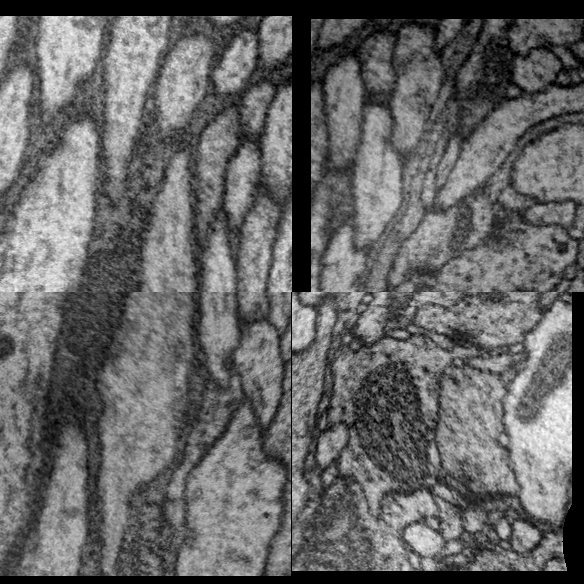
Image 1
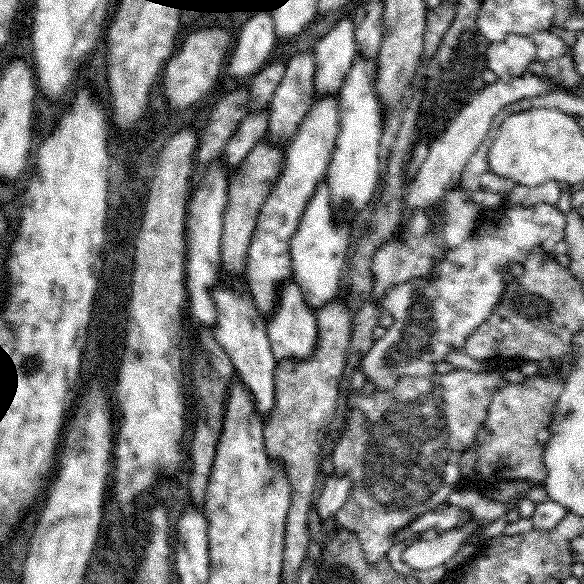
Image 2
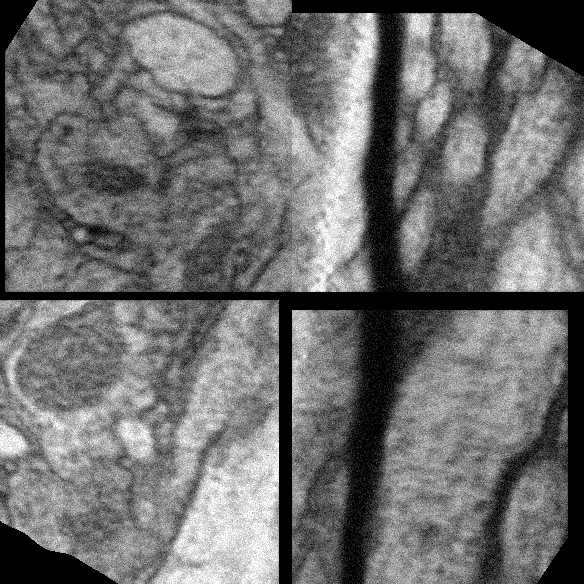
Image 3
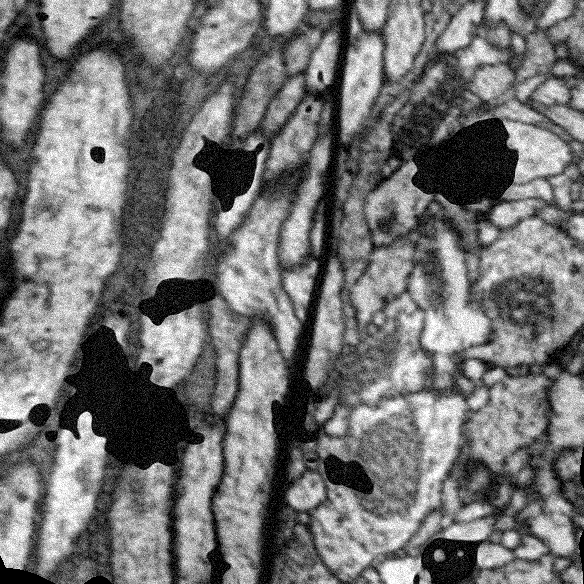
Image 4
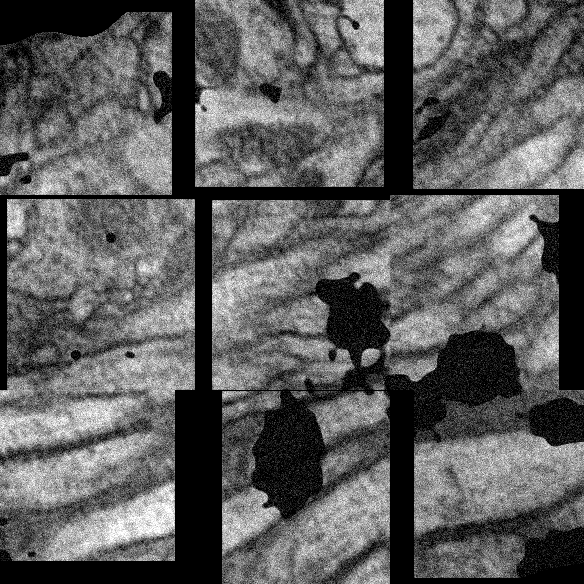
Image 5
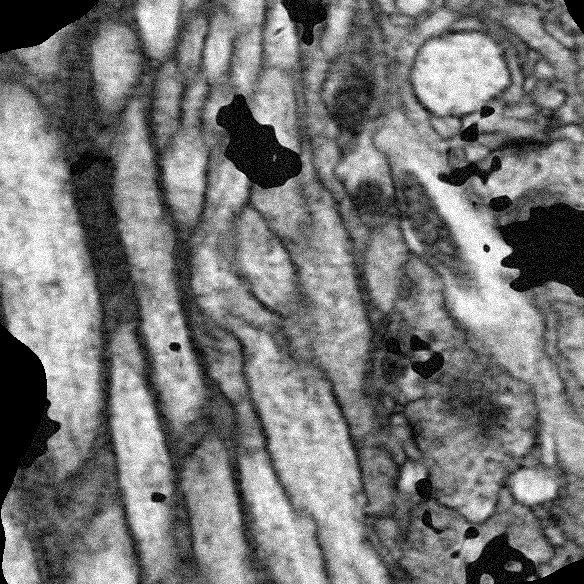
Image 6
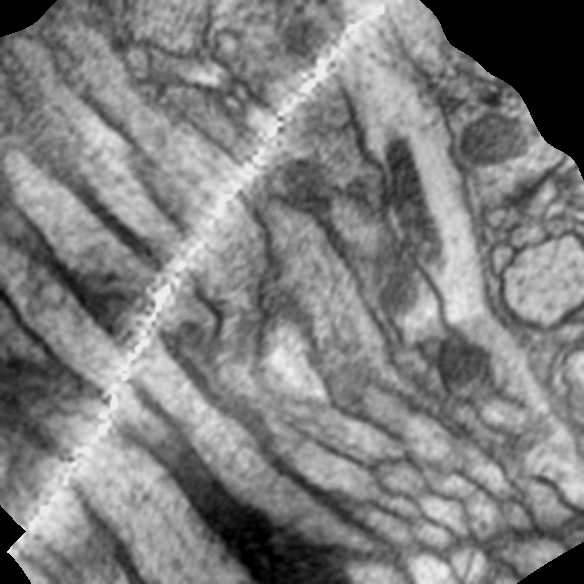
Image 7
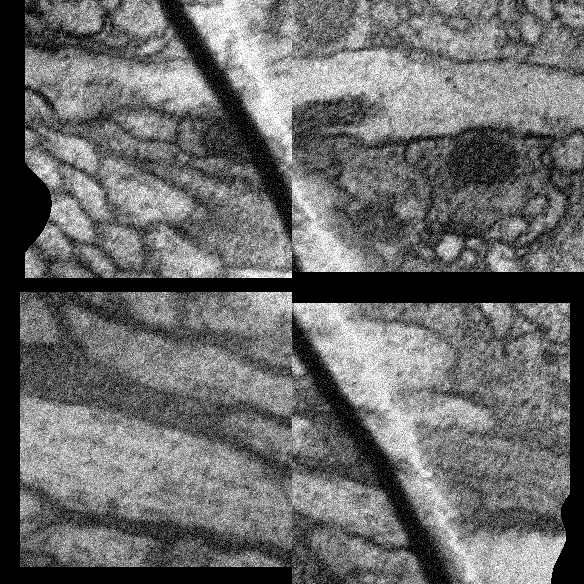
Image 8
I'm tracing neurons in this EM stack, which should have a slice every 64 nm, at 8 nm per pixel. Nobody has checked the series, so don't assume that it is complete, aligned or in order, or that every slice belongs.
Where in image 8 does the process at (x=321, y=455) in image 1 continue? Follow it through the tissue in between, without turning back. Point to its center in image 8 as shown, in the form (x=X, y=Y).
(x=502, y=257)

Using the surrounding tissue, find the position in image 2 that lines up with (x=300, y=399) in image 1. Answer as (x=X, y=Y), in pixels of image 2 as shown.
(x=305, y=424)

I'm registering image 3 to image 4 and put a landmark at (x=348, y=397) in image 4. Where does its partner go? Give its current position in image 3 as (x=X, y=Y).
(x=167, y=342)

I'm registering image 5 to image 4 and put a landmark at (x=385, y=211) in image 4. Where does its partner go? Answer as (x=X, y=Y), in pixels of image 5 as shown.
(x=330, y=182)

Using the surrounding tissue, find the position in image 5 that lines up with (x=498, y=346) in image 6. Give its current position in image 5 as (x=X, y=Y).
(x=107, y=167)

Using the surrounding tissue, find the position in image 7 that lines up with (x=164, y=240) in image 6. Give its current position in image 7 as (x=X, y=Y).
(x=230, y=427)

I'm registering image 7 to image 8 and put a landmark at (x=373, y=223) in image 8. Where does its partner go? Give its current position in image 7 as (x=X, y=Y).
(x=303, y=184)

